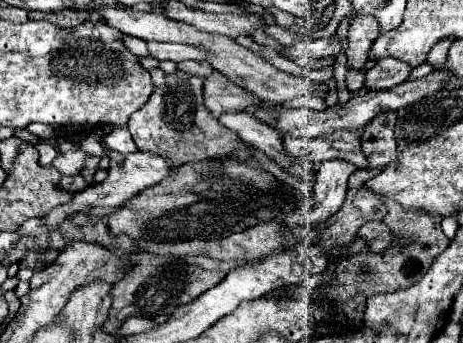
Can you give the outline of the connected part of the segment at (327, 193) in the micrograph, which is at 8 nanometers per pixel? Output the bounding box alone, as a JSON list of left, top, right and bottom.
[284,159,358,225]

